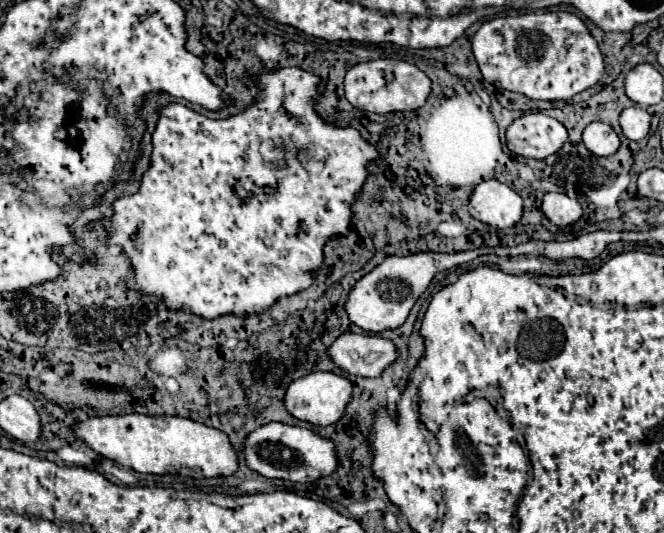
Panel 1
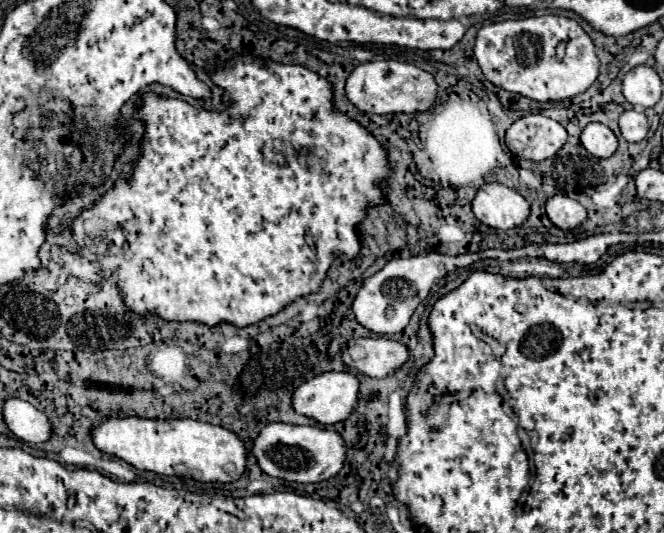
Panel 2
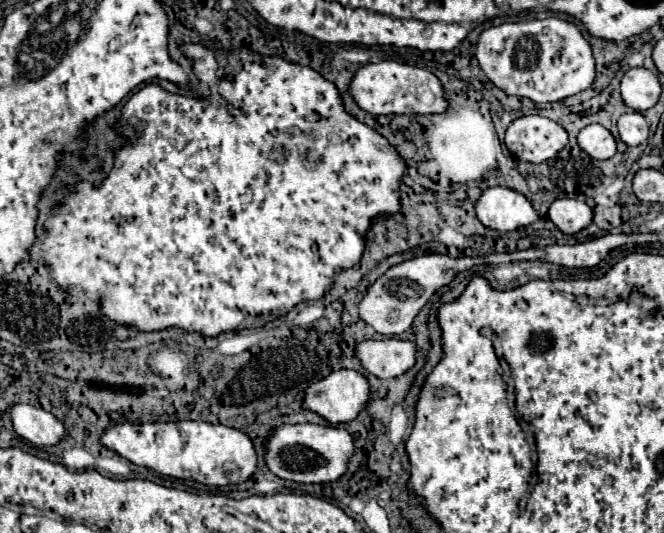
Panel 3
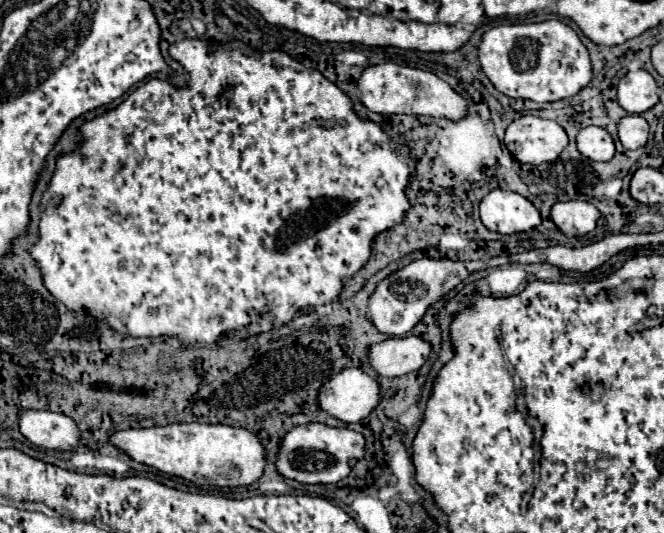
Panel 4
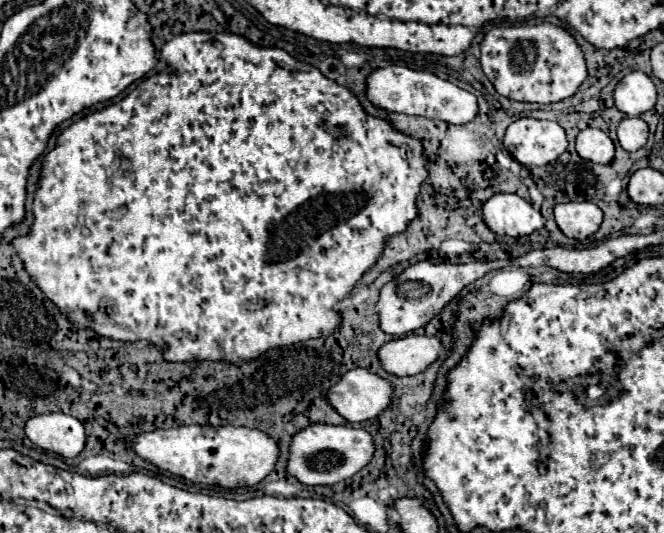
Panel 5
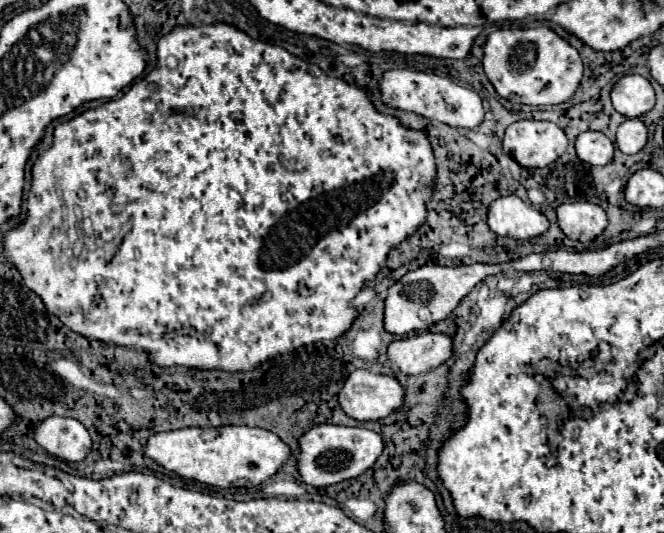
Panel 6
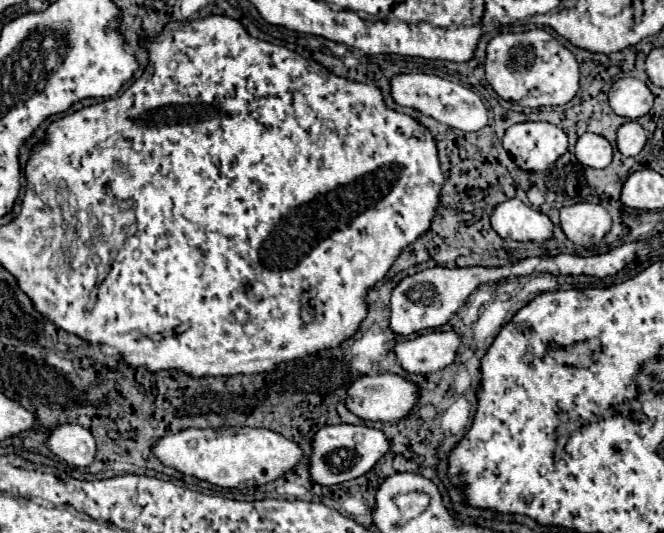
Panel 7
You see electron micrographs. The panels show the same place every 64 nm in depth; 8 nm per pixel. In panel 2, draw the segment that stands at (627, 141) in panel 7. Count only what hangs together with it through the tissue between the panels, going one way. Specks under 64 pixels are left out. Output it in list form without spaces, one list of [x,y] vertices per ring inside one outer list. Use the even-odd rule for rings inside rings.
[[[626,110],[620,116],[620,132],[628,142],[640,142],[648,134],[648,118],[640,110]]]

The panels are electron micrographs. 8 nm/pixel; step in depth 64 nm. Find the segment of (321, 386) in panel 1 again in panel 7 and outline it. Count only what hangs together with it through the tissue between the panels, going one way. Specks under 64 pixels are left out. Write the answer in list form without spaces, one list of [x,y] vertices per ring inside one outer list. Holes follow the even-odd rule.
[[[386,372],[386,374],[362,374],[358,380],[354,380],[346,392],[346,408],[356,414],[362,420],[382,420],[382,422],[394,422],[404,418],[416,404],[416,386],[408,380],[404,380],[398,374]]]

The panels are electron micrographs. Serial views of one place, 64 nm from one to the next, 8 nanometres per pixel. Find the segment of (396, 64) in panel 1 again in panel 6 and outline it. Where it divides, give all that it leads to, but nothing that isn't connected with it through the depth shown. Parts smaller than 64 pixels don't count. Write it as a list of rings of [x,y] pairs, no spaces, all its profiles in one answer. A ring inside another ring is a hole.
[[[388,70],[382,74],[378,80],[378,90],[382,96],[382,102],[386,106],[406,110],[420,114],[424,118],[432,118],[438,122],[444,122],[448,126],[460,126],[460,128],[474,128],[482,122],[484,110],[482,110],[482,100],[480,96],[464,88],[452,80],[440,78],[436,74],[426,74],[426,72],[414,72],[414,70]]]

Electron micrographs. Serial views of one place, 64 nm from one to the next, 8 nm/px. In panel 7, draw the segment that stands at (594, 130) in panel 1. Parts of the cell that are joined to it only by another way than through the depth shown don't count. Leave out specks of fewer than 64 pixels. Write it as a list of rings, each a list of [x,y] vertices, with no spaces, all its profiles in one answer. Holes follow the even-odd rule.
[[[582,134],[576,142],[576,158],[590,168],[606,168],[612,162],[612,146],[600,134]]]

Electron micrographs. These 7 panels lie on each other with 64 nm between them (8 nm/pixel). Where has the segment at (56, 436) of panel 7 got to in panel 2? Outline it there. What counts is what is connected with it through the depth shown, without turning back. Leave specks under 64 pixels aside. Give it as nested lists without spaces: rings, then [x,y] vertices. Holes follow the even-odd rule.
[[[8,398],[2,406],[2,416],[8,430],[24,442],[38,444],[38,442],[48,440],[50,436],[50,422],[46,414],[36,410],[26,400]]]

